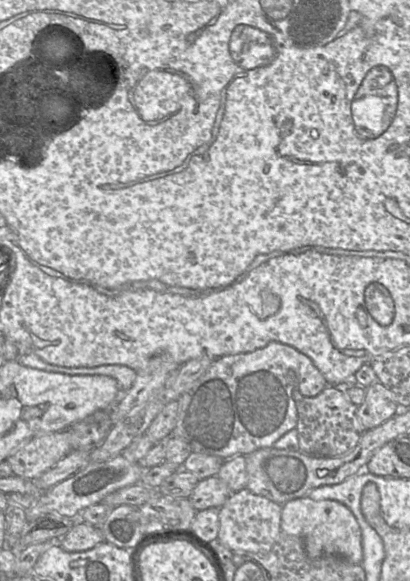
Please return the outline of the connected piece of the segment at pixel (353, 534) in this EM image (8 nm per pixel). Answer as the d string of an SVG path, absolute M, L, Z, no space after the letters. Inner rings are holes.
M307 495L282 505L281 531L300 538L310 558L338 556L349 563L361 564L363 560L362 533L351 510L334 500L313 500Z

